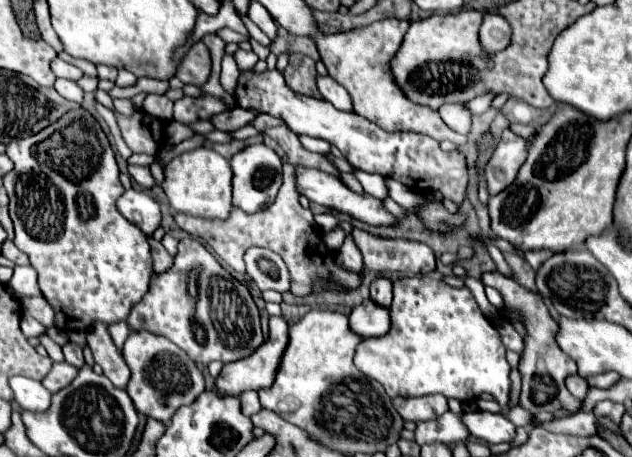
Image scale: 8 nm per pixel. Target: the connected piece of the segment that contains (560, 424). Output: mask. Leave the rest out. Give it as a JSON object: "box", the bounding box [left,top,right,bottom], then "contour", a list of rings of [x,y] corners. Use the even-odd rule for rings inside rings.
{"box":[538,413,596,437],"contour":[[[574,413],[566,419],[554,419],[538,424],[554,433],[566,433],[566,435],[578,435],[578,437],[592,437],[596,433],[596,417],[594,413]]]}

